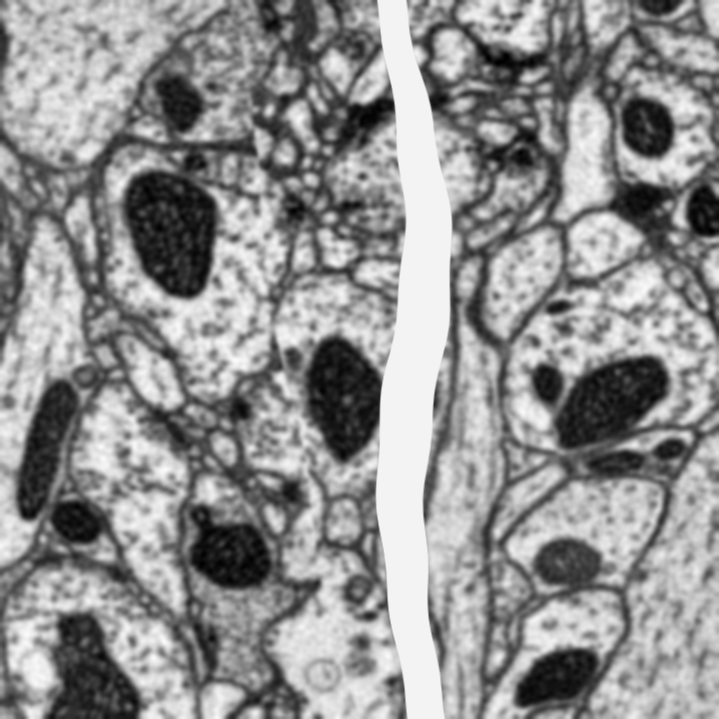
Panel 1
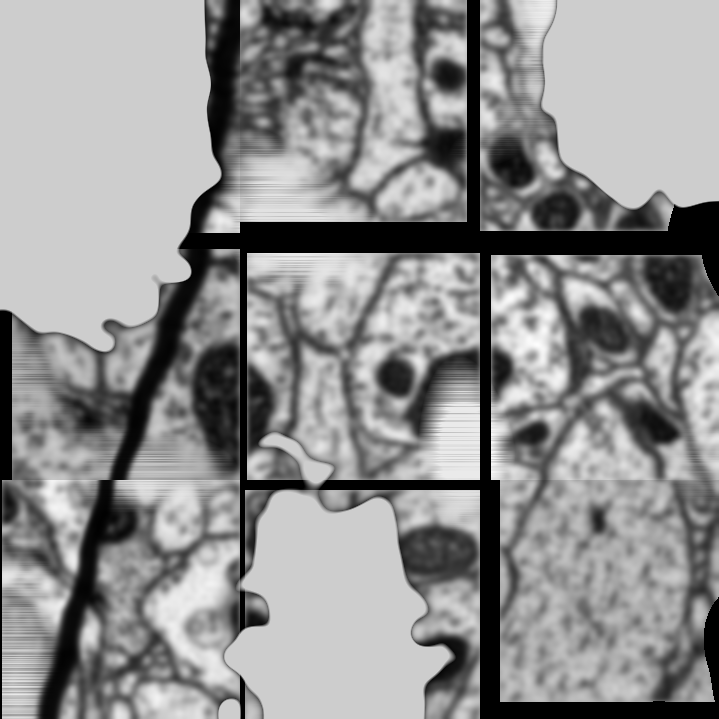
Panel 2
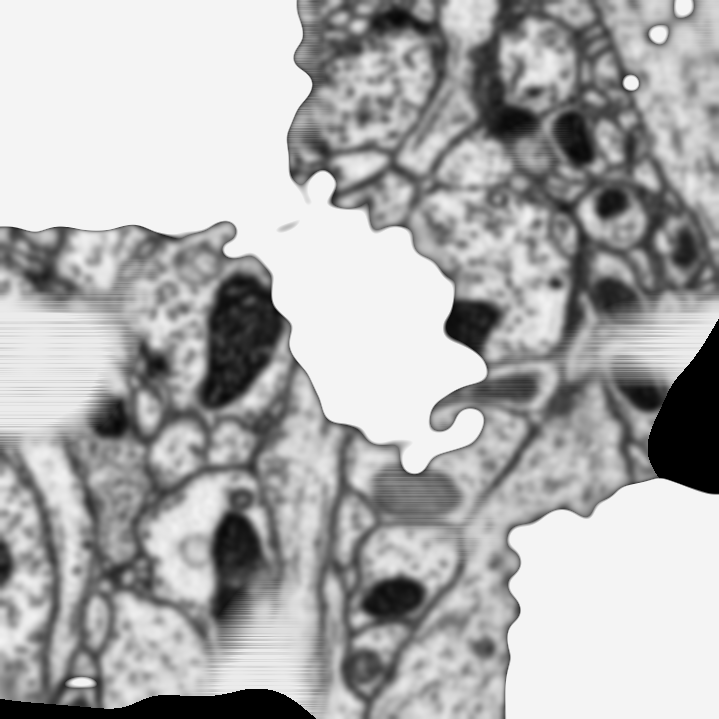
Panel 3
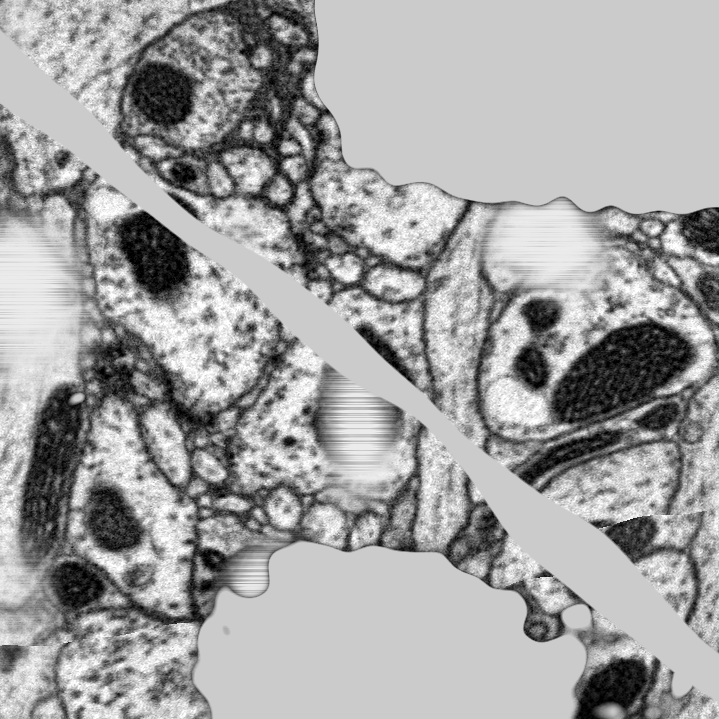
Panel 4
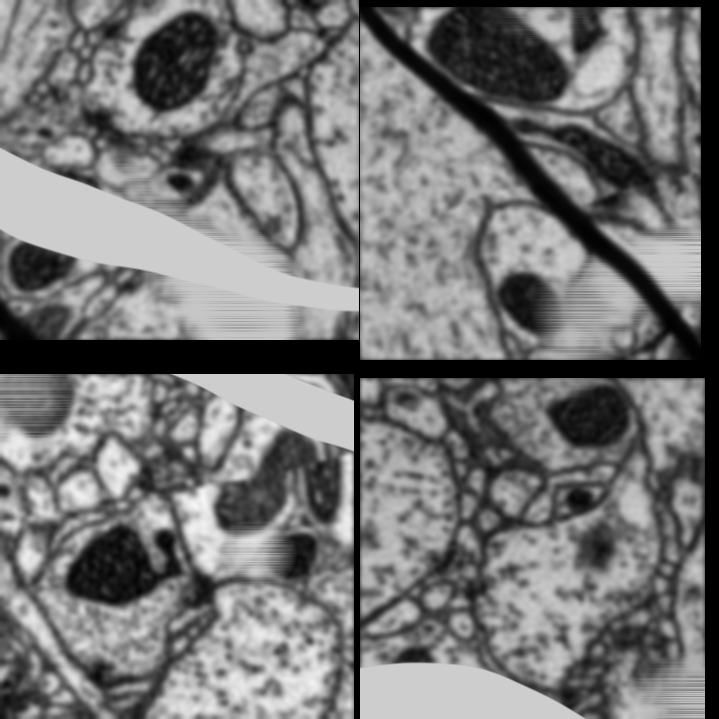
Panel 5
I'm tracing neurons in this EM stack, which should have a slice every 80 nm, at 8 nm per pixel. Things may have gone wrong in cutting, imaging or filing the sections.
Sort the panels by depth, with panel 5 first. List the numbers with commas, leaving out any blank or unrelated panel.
5, 4, 1, 2, 3

